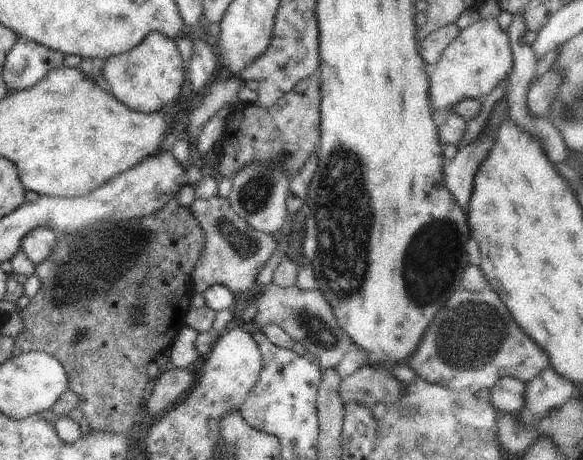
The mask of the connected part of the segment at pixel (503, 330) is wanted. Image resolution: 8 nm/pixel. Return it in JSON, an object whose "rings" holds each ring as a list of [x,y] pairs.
{"rings":[[[493,289],[453,292],[445,307],[429,323],[419,347],[405,360],[417,376],[453,389],[469,388],[474,394],[498,379],[515,378],[528,384],[547,365],[547,355],[514,322]]]}

